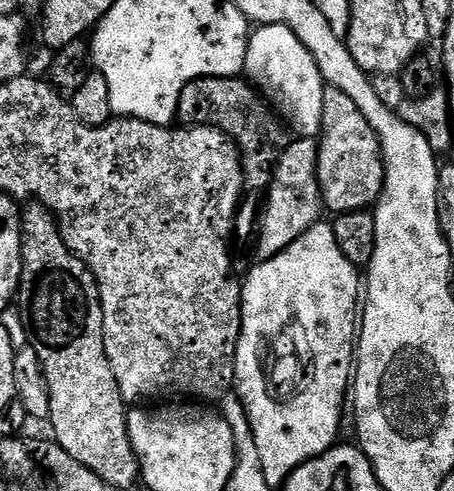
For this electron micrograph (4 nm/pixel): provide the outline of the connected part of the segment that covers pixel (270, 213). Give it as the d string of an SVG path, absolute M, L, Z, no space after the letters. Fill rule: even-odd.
M297 138L290 141L289 147L285 149L288 159L297 158L297 164L289 168L291 173L297 174L297 186L288 186L283 182L268 189L269 199L265 202L265 215L261 218L261 235L257 238L258 259L273 258L295 244L303 232L322 221L321 185L317 182L317 143L317 138Z

